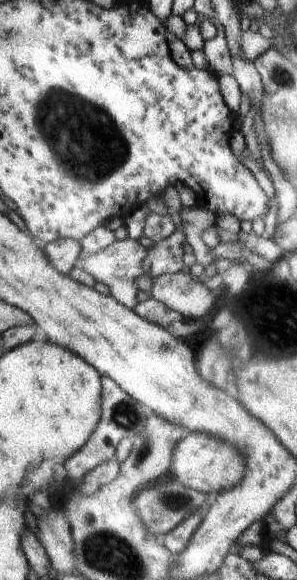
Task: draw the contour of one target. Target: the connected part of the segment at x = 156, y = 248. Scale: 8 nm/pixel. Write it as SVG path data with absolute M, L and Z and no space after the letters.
M179 229L159 243L149 247L151 253L151 271L153 278L163 276L164 274L177 274L185 269L185 249L183 245L189 243L186 233Z

